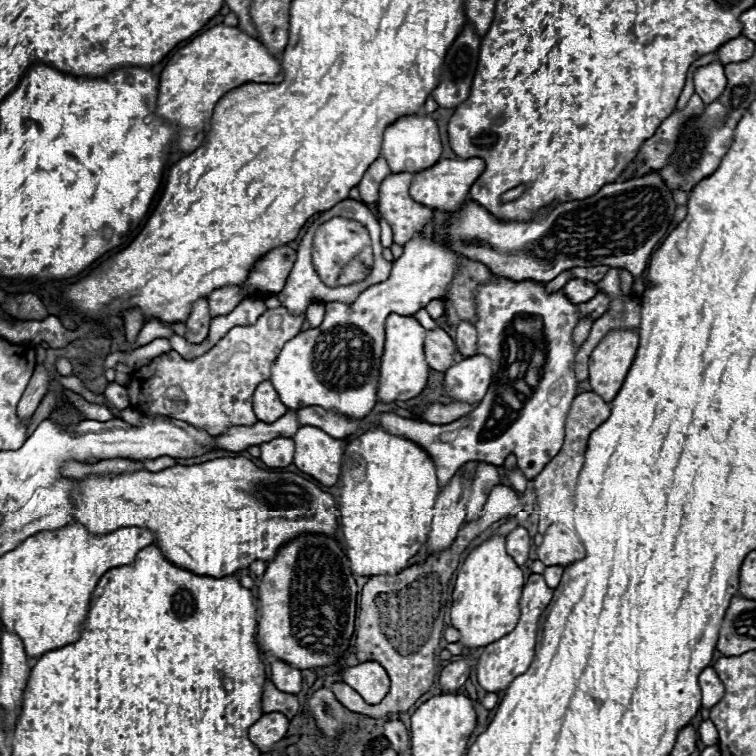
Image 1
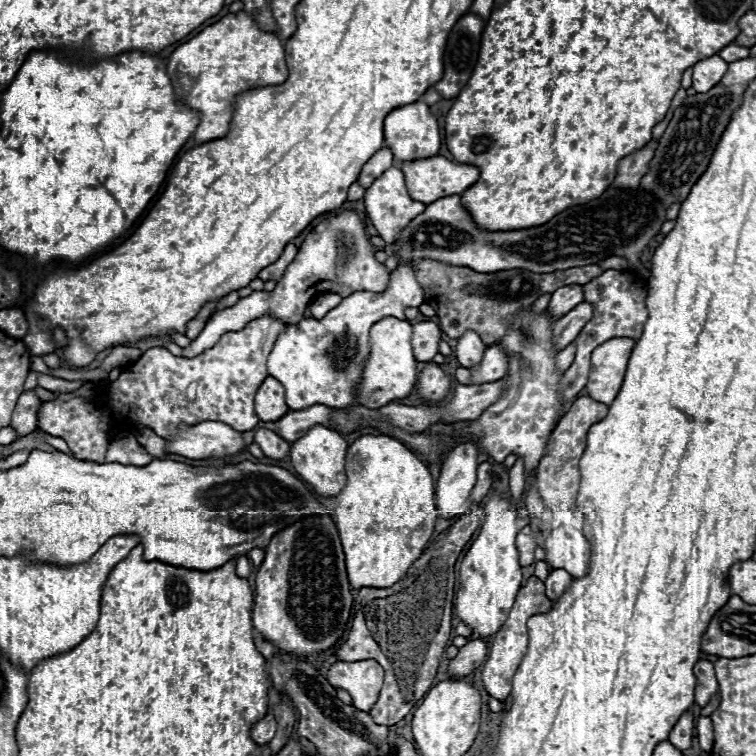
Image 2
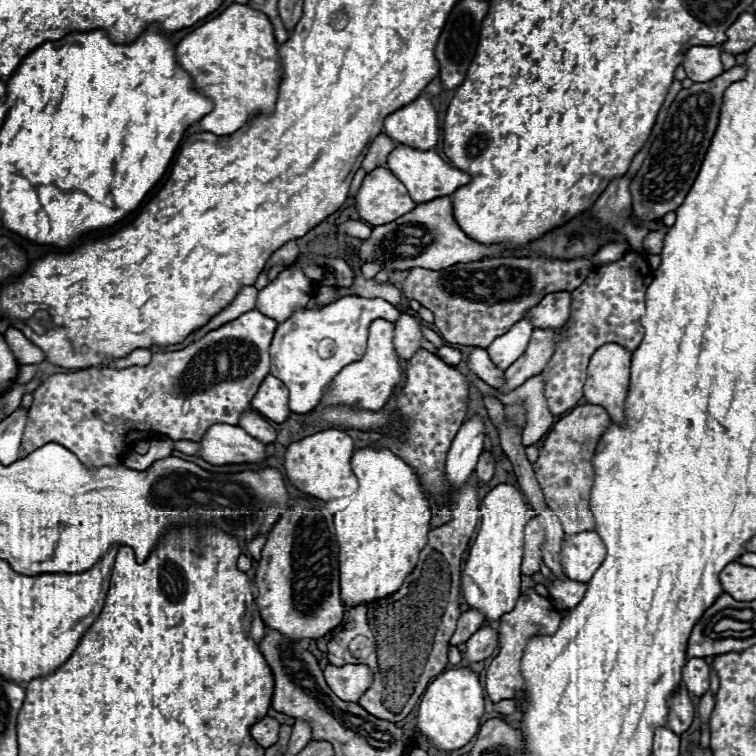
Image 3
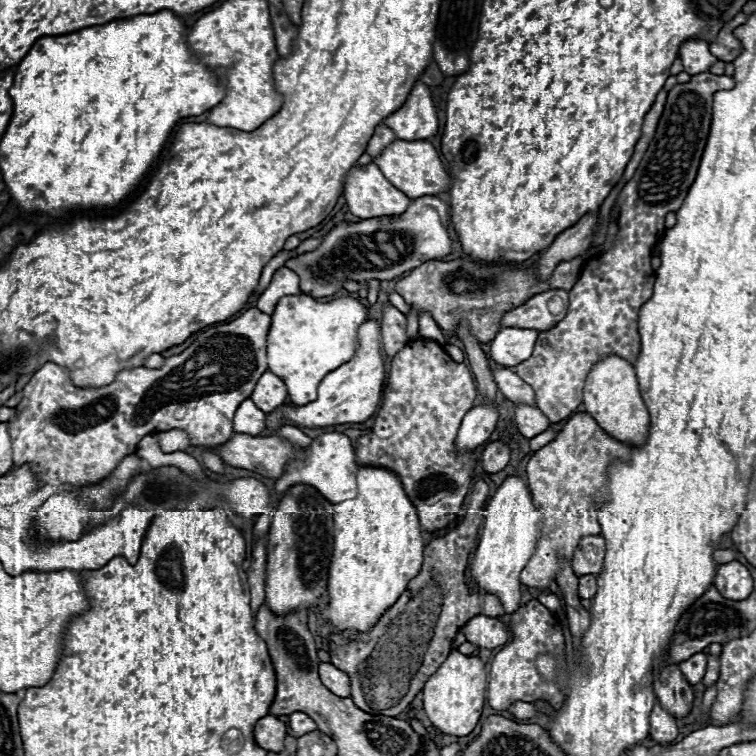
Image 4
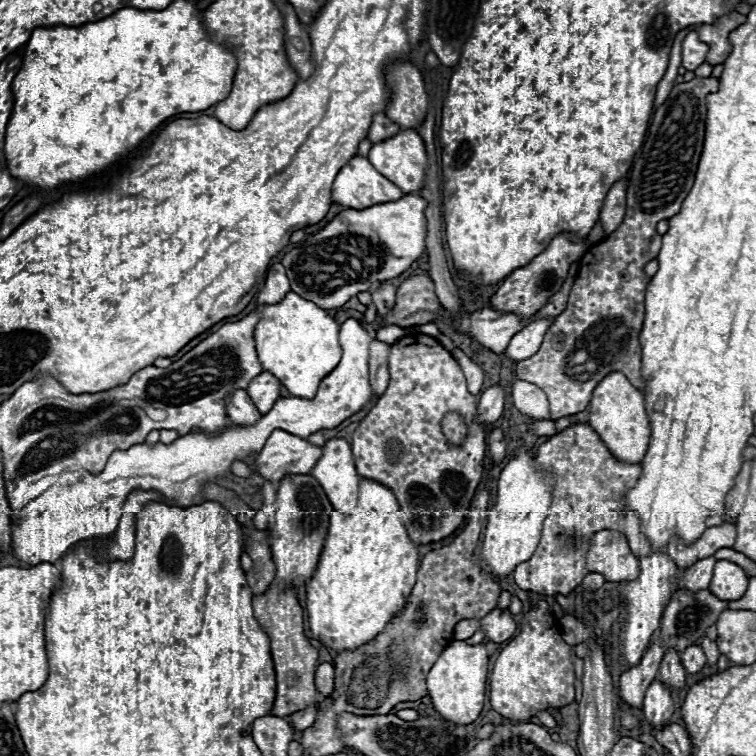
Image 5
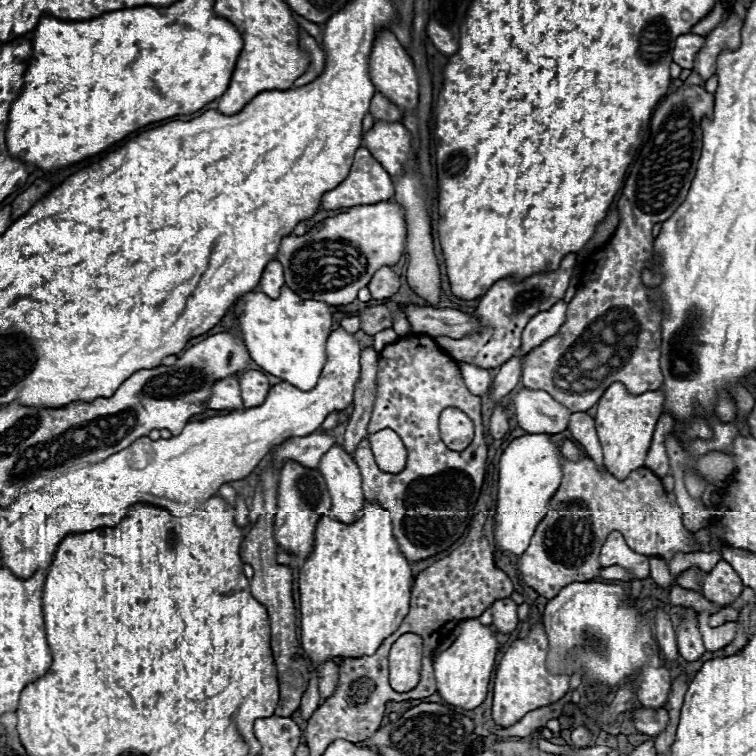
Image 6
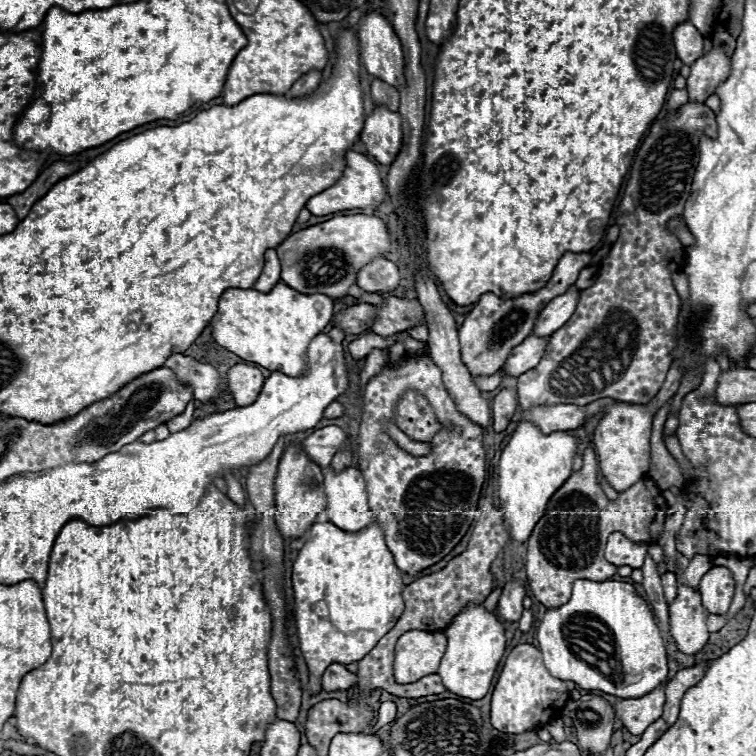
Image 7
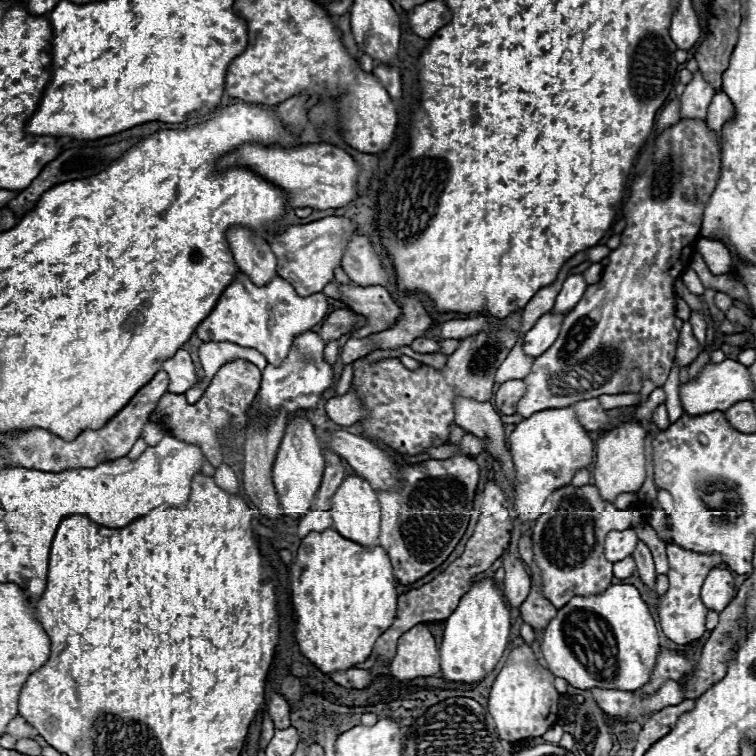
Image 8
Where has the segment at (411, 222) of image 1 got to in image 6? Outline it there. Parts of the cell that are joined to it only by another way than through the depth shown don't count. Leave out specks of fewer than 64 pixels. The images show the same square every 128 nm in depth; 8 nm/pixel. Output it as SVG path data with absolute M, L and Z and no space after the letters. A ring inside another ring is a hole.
M366 148L356 150L356 158L350 174L338 188L322 194L320 210L368 206L376 202L386 202L394 196L394 186L390 174L372 158Z

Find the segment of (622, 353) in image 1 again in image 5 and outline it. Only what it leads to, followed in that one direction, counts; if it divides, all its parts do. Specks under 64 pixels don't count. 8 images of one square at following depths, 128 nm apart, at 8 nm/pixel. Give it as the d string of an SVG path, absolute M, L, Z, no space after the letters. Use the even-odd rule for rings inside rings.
M622 372L608 374L594 390L590 400L588 424L602 438L614 458L626 464L640 464L650 442L650 418L646 414L644 394L636 390Z

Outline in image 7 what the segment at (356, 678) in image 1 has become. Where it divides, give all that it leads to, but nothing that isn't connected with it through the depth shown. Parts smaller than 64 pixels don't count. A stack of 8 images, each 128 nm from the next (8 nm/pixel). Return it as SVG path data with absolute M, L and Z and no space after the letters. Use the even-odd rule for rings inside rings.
M330 664L322 676L322 688L328 692L344 691L356 684L356 676L342 664Z

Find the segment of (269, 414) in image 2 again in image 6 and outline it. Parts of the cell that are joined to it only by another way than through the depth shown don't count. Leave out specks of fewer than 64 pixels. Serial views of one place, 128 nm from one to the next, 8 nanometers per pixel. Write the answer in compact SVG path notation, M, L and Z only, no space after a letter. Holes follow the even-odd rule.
M246 370L238 382L240 382L240 396L246 408L260 406L270 390L268 378L258 370Z

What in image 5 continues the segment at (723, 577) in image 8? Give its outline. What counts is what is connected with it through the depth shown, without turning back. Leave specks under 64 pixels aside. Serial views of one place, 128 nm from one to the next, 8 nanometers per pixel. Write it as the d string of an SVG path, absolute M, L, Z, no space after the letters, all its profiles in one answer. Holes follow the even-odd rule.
M720 560L714 566L714 576L710 582L710 592L720 600L736 600L744 596L744 590L748 588L748 576L746 572L728 560Z

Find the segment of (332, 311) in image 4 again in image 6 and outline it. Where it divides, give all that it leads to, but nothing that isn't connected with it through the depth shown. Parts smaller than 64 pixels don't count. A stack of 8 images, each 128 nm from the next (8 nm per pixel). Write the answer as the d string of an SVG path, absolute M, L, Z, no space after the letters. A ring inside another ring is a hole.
M282 288L278 298L268 298L264 292L248 292L242 294L234 306L230 308L230 314L236 316L236 328L242 332L244 346L250 354L250 358L262 366L266 372L294 384L300 390L312 390L318 382L320 370L326 364L326 352L324 344L326 338L332 332L332 312L326 302L320 300L302 300L298 294L294 294L290 288Z

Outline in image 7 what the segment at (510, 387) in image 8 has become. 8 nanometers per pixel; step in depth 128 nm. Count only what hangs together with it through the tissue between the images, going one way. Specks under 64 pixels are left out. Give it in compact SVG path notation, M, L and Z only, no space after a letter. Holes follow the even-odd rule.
M504 388L492 402L492 412L494 412L494 432L504 432L506 426L510 424L512 414L516 412L518 406L518 394L512 388Z

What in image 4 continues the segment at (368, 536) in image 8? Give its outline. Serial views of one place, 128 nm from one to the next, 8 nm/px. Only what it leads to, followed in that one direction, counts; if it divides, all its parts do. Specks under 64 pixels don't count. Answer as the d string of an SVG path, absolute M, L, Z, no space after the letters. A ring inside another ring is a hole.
M326 432L312 440L310 446L304 448L306 460L292 460L282 474L282 478L276 480L274 492L286 492L294 484L310 484L314 486L328 502L340 504L344 500L356 498L356 462L354 462L354 448L348 436L340 432Z

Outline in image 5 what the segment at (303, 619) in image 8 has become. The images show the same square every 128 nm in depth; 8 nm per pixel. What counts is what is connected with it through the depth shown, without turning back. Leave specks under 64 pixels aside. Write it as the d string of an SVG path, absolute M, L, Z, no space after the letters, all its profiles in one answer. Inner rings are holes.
M362 480L354 514L330 516L316 574L306 584L306 612L312 638L336 652L356 650L376 638L406 606L418 566L418 548L400 522L396 496L384 484ZM308 706L308 708L304 708L304 710L298 710L298 712L294 712L290 718L292 718L292 726L294 726L296 730L306 730L306 728L310 728L310 726L314 724L316 706Z

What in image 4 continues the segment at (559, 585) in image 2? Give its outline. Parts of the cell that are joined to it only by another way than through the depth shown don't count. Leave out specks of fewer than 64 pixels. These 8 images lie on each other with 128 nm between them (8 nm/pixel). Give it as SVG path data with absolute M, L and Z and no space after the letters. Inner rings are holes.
M584 574L580 578L580 586L578 586L578 594L580 598L592 598L596 594L596 576L594 574Z

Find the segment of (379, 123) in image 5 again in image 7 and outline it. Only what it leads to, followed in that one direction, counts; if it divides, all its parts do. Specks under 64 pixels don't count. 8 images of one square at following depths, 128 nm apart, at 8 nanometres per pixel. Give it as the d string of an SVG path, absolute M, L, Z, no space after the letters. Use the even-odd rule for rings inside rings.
M378 78L372 80L372 100L374 104L382 104L388 110L398 110L398 100L400 100L400 92L394 86L384 86L384 82L380 82Z

